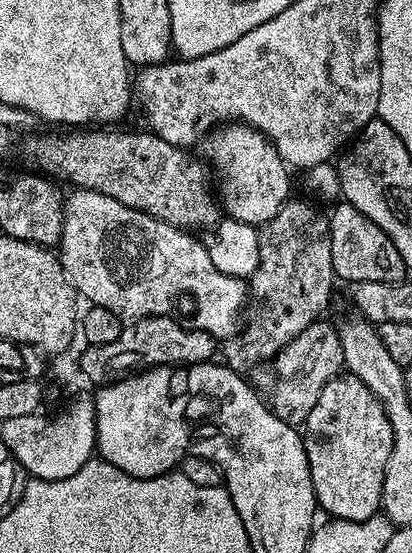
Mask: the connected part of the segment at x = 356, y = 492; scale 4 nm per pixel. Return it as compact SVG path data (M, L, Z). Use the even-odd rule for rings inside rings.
M348 371L332 377L327 387L323 387L311 415L304 423L303 436L318 506L324 512L326 509L330 518L339 521L362 521L378 516L387 459L393 450L393 432L379 399L370 391L367 383Z

